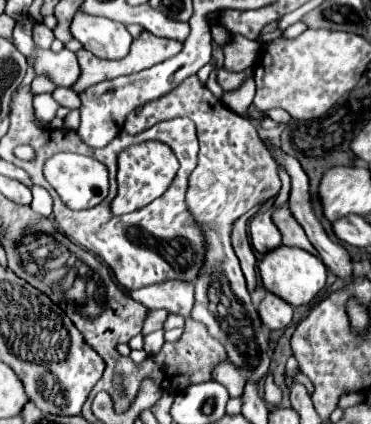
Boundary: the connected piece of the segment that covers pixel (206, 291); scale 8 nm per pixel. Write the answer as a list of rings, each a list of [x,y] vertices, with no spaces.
[[[195,75],[185,79],[165,97],[155,99],[127,115],[123,131],[137,135],[171,117],[189,117],[195,123],[199,137],[197,167],[191,171],[187,185],[187,207],[207,239],[207,259],[199,269],[199,279],[195,281],[195,305],[191,319],[201,321],[209,333],[223,343],[235,365],[245,367],[247,363],[247,379],[257,383],[269,369],[269,335],[263,331],[257,309],[253,307],[245,287],[239,259],[231,247],[231,227],[251,207],[257,207],[279,193],[281,181],[277,175],[277,163],[257,129],[245,117],[225,107],[225,103],[201,85]]]

